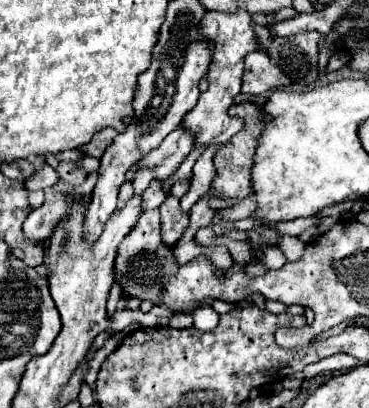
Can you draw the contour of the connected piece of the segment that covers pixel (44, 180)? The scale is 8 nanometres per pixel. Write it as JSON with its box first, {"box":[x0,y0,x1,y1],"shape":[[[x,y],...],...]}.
{"box":[24,164,60,192],"shape":[[[44,164],[44,168],[38,170],[32,178],[28,178],[28,180],[24,182],[24,186],[26,186],[28,192],[32,192],[32,190],[44,190],[44,188],[48,188],[48,186],[56,186],[58,182],[60,182],[58,174],[56,174],[48,164]]]}

